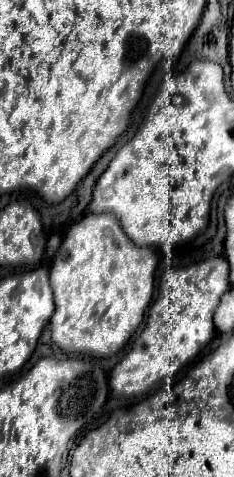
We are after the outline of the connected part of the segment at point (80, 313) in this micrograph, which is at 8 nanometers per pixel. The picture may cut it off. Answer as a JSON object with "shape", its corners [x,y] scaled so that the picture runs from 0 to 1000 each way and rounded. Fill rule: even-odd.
{"shape":[[[372,447],[278,493],[235,530],[218,560],[218,606],[235,623],[235,656],[218,665],[218,715],[295,740],[372,740],[406,748],[491,744],[577,698],[611,673],[611,656],[654,618],[654,568],[671,543],[654,522],[585,518],[526,488],[500,451]]]}

